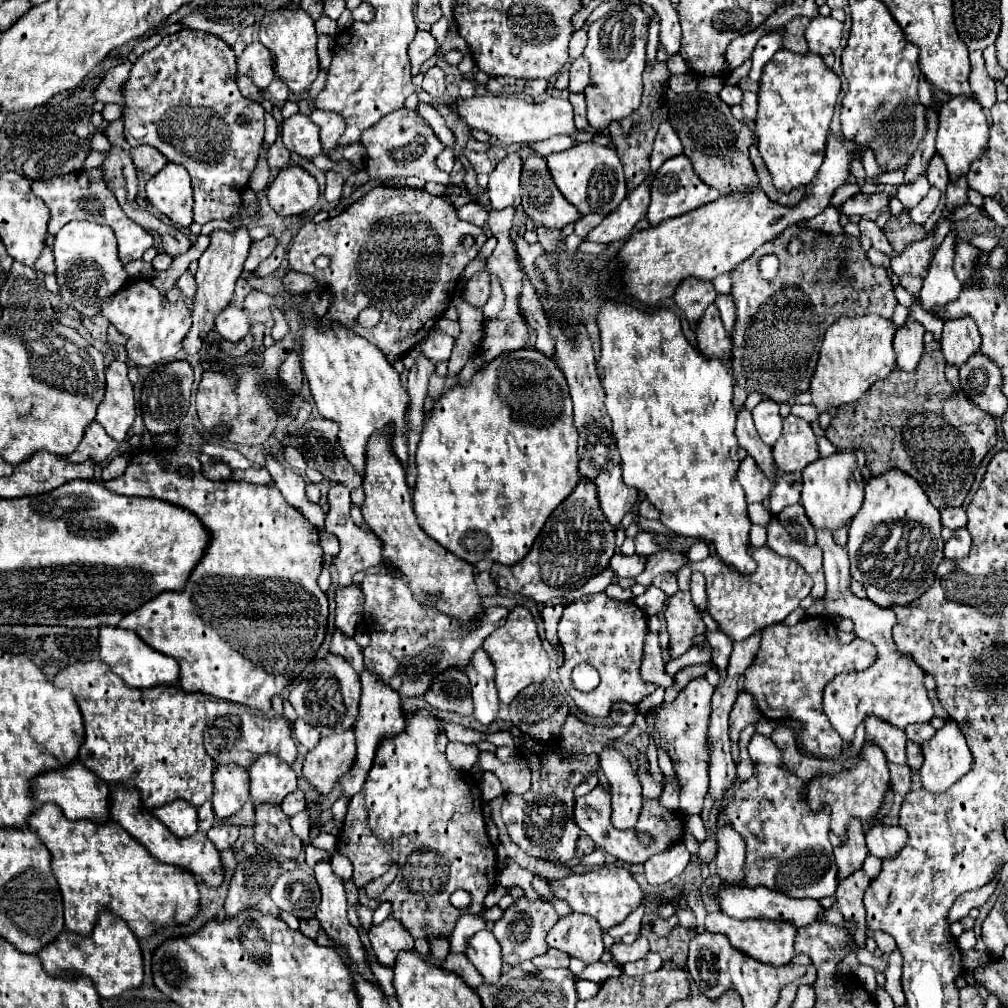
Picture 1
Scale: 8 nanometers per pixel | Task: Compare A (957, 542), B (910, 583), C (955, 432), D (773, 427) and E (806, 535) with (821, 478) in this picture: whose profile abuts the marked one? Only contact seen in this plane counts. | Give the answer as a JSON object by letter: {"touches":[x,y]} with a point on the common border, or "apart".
{"A":"apart","B":{"touches":[861,504]},"C":{"touches":[845,449]},"D":"apart","E":{"touches":[807,515]}}

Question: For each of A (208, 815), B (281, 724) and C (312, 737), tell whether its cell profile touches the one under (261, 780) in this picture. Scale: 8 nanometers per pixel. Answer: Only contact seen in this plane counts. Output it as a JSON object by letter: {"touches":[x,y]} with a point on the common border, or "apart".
{"A":"apart","B":{"touches":[270,753]},"C":"apart"}

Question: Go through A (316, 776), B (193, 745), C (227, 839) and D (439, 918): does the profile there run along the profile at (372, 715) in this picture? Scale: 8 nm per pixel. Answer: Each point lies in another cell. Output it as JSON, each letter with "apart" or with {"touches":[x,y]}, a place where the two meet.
{"A":{"touches":[354,756]},"B":"apart","C":"apart","D":{"touches":[375,753]}}

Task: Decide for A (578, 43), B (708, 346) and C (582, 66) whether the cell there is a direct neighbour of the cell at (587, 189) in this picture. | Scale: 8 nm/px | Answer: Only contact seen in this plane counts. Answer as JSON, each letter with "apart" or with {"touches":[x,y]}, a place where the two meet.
{"A":"apart","B":"apart","C":"apart"}

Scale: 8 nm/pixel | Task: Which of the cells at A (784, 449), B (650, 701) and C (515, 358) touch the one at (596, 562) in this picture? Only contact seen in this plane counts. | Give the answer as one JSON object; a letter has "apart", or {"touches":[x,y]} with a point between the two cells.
{"A":"apart","B":"apart","C":{"touches":[541,529]}}

